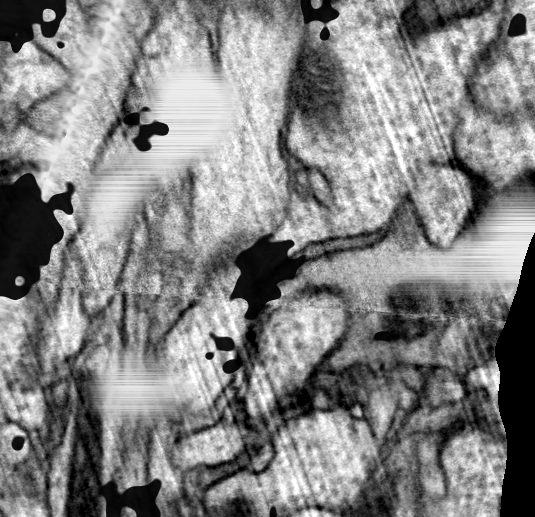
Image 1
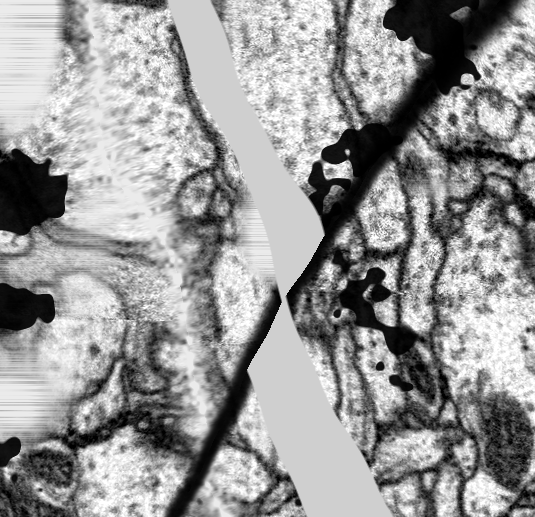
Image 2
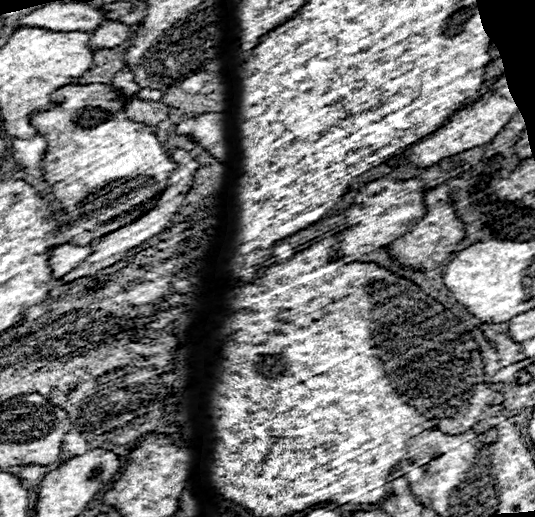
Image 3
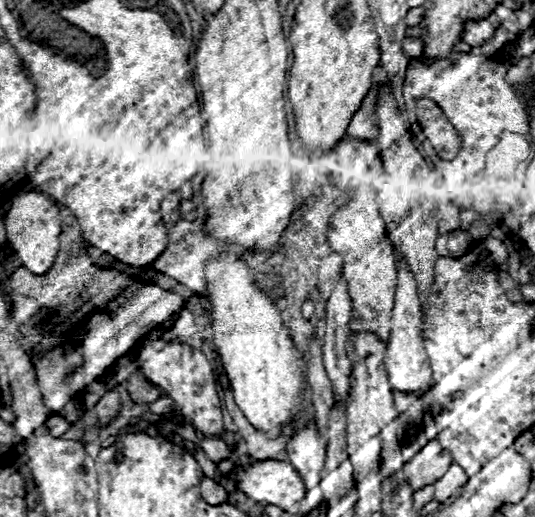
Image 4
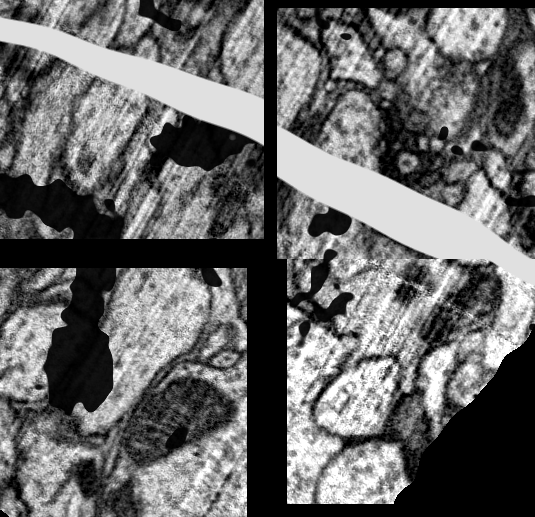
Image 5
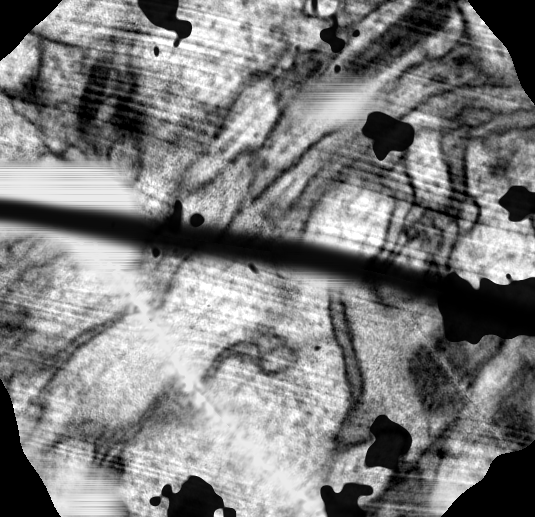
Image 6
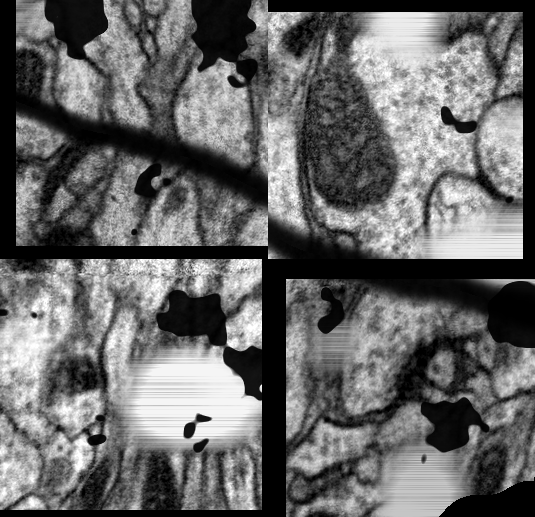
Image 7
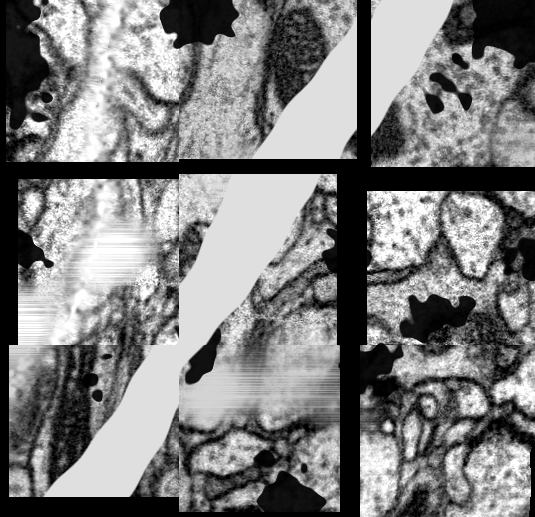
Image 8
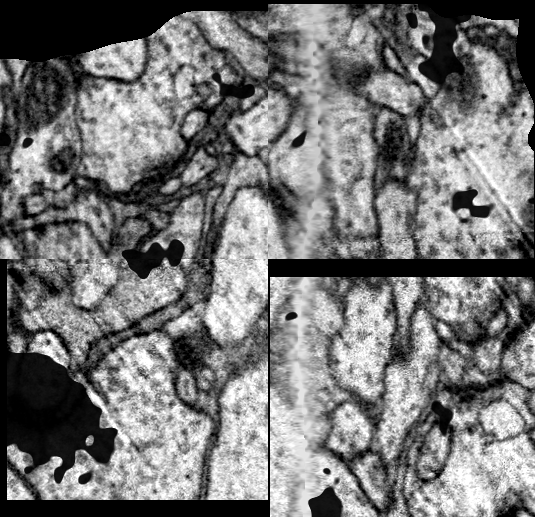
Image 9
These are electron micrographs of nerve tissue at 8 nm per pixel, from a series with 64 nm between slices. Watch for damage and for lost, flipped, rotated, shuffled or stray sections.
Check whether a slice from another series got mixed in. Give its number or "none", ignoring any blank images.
3

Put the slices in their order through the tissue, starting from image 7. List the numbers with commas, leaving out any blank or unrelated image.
7, 5, 8, 1, 6, 4, 9, 2

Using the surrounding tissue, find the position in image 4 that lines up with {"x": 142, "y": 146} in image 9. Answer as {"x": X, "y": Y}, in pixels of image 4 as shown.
{"x": 162, "y": 475}

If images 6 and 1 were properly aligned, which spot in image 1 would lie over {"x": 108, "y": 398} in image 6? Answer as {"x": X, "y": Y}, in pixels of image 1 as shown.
{"x": 273, "y": 22}

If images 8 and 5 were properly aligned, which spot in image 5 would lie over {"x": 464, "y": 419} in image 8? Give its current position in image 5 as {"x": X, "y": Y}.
{"x": 499, "y": 201}

